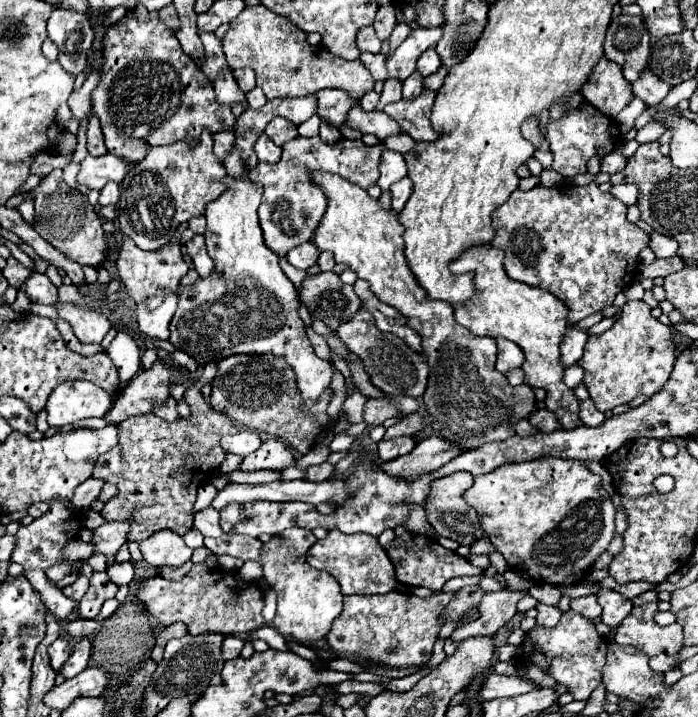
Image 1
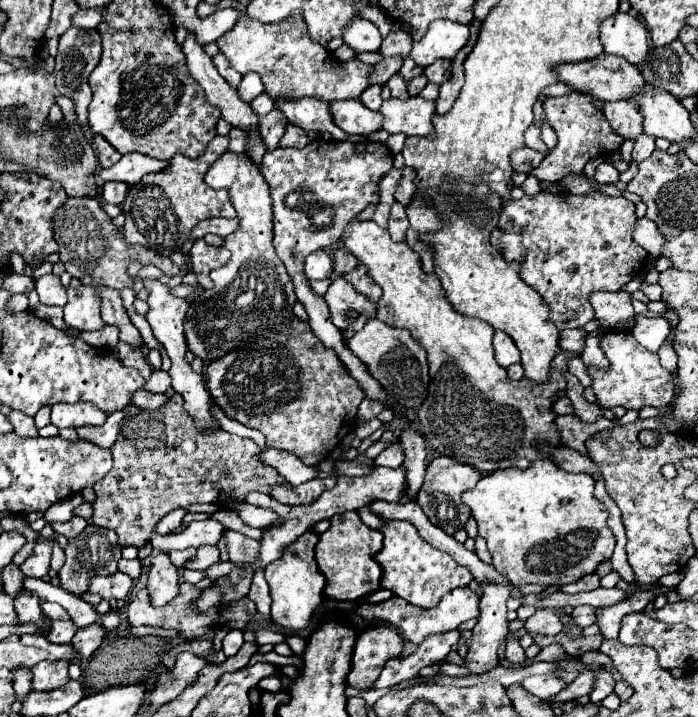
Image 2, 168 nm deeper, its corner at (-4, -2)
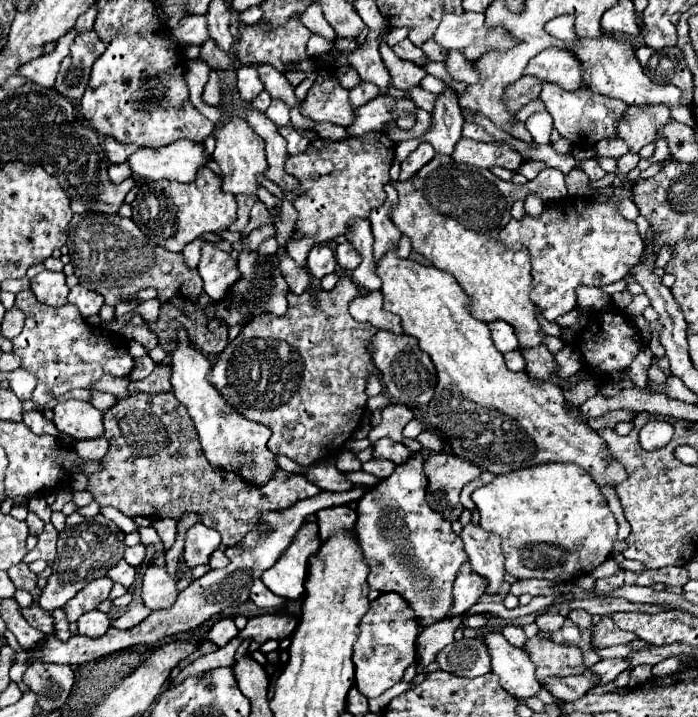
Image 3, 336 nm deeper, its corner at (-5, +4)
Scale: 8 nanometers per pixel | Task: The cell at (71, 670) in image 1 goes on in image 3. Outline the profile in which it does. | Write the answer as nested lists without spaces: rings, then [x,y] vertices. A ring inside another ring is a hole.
[[[98,609],[84,613],[78,621],[78,633],[86,637],[102,637],[110,627],[110,617]]]

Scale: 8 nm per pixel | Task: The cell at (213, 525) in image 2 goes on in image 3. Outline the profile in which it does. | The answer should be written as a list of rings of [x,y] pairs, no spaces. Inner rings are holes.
[[[194,523],[184,537],[184,553],[182,559],[186,567],[194,569],[198,565],[208,565],[210,555],[220,547],[220,533],[208,529],[202,523]]]

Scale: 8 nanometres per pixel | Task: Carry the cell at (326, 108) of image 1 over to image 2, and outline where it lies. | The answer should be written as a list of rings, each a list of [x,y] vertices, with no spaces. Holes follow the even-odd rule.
[[[307,97],[299,99],[295,103],[277,103],[277,107],[287,115],[287,119],[295,125],[299,125],[305,131],[317,131],[317,133],[329,133],[335,141],[350,141],[358,143],[365,141],[361,135],[347,135],[341,131],[331,117],[329,101],[319,97]]]

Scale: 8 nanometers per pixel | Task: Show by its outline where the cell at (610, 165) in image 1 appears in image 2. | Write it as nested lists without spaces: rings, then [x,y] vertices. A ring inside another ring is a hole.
[[[601,163],[601,165],[597,167],[595,179],[597,179],[599,183],[615,183],[615,181],[619,181],[619,171],[617,171],[611,163]]]

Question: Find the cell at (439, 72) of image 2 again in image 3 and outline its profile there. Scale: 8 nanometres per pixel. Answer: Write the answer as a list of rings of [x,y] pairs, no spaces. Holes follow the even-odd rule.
[[[450,51],[446,57],[446,69],[452,79],[464,81],[464,83],[476,83],[478,81],[478,69],[472,61],[468,61],[460,51]]]

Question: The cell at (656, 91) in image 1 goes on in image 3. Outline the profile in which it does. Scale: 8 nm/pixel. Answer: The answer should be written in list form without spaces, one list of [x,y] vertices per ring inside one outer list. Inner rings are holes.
[[[548,47],[536,57],[532,57],[524,69],[524,75],[534,75],[540,81],[550,81],[560,85],[562,89],[578,89],[582,81],[580,63],[560,47]]]

